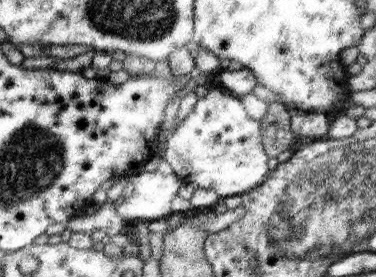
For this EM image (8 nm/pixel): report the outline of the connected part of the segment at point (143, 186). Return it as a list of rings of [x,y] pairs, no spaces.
[[[144,170],[128,178],[134,184],[134,190],[116,206],[125,220],[144,222],[168,218],[174,213],[172,202],[183,182],[179,176]]]

